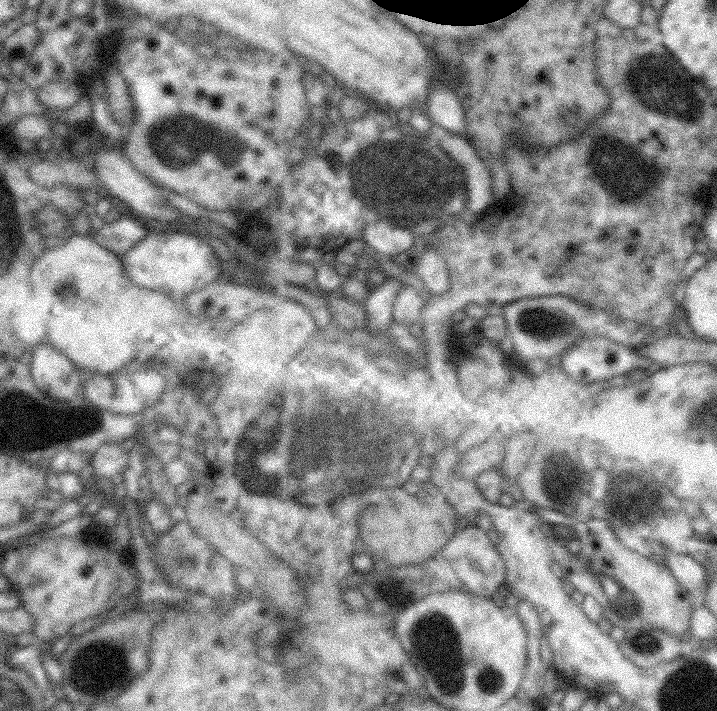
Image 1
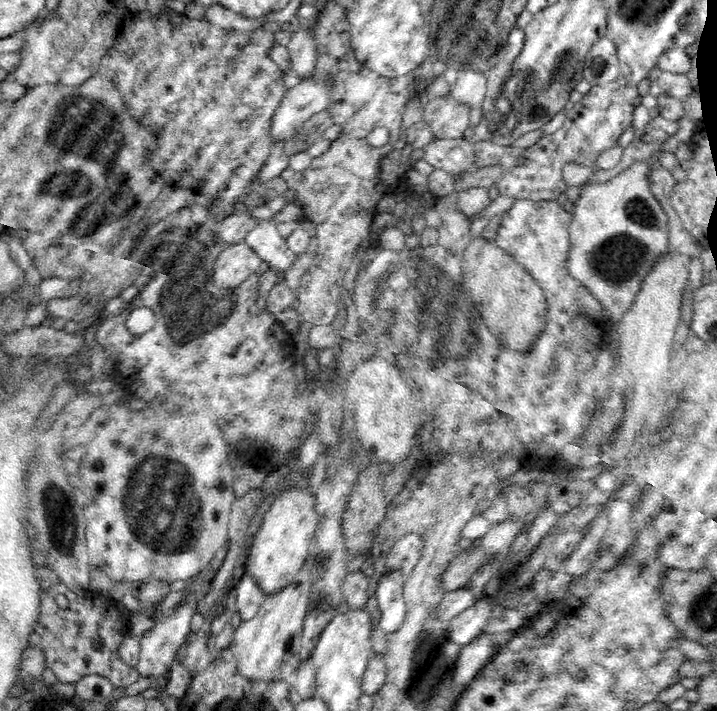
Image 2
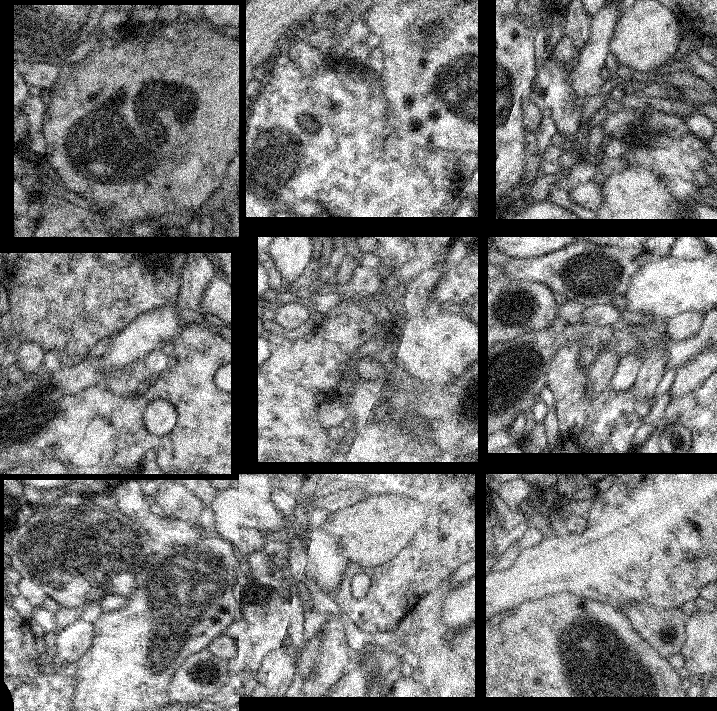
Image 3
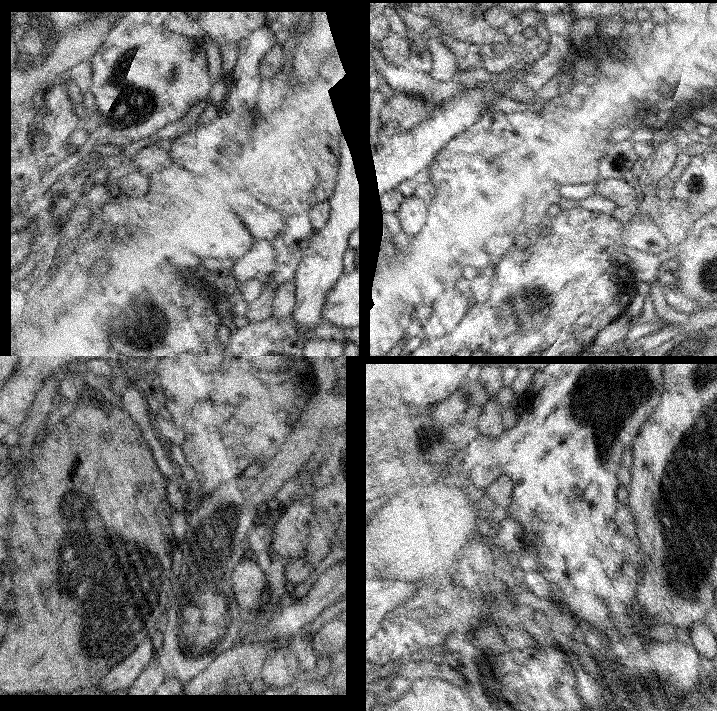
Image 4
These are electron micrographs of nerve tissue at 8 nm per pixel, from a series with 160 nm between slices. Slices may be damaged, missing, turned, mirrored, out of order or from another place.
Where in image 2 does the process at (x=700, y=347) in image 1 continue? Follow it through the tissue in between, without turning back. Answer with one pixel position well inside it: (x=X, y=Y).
(x=303, y=55)

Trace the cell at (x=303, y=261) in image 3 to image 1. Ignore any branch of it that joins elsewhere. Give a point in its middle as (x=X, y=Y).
(x=388, y=240)

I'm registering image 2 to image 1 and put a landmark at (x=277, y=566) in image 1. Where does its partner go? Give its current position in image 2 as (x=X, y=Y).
(x=581, y=429)

